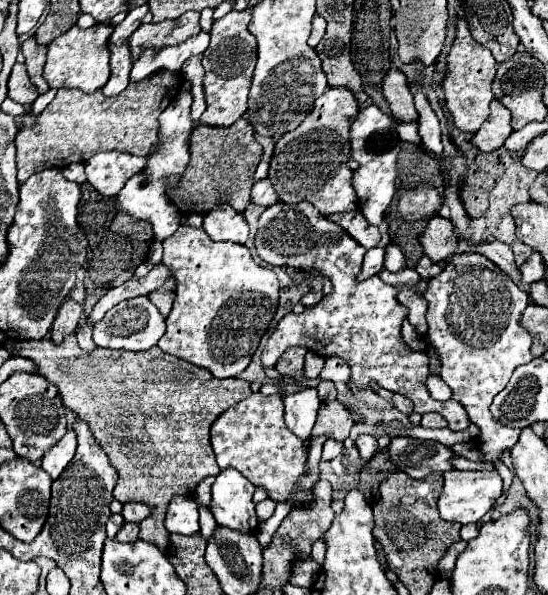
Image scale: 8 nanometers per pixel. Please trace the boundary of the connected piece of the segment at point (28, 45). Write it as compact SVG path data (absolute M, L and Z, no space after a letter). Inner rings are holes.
M28 38L22 44L22 54L26 58L26 68L28 68L30 78L34 80L34 84L36 84L36 88L38 88L40 94L46 92L46 90L50 90L50 86L42 78L42 68L44 68L44 62L46 62L46 52L48 52L48 48L40 46L36 42L36 38Z

